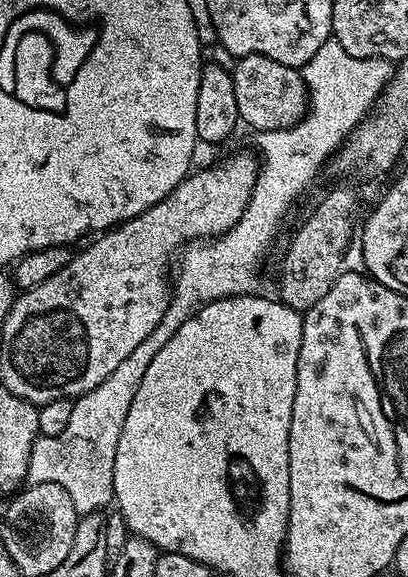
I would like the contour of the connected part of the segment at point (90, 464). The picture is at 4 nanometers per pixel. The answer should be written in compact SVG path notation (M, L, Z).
M333 39L325 41L320 47L320 51L316 51L316 55L312 55L312 59L307 65L301 66L300 72L304 83L306 84L306 92L308 94L308 112L313 115L314 119L308 119L303 117L302 122L299 125L294 125L290 129L281 129L280 131L268 131L267 133L258 133L256 139L258 139L257 152L260 154L260 168L258 170L258 182L254 188L254 194L250 200L250 206L244 211L244 215L236 223L236 227L229 230L229 232L222 234L221 237L207 240L205 243L194 243L189 246L181 254L180 262L182 266L177 266L176 276L172 281L172 296L170 298L170 306L166 309L164 319L158 326L152 331L152 335L148 339L144 339L144 343L140 343L140 347L136 347L136 351L132 351L132 355L128 355L128 359L124 359L124 363L120 363L120 367L116 367L116 371L112 371L112 375L108 375L108 379L104 379L104 383L100 383L92 391L88 391L84 396L77 398L74 401L74 407L72 409L72 420L68 423L68 427L64 431L60 431L60 435L55 437L39 436L38 440L34 442L32 447L32 455L30 456L30 462L28 463L28 471L26 472L30 485L39 485L40 483L56 483L60 487L64 487L64 491L68 491L68 495L72 495L72 503L77 507L79 514L82 515L94 515L102 509L106 504L111 504L114 501L114 468L116 467L116 445L120 443L120 431L124 431L124 419L128 419L128 409L132 407L132 399L136 399L136 391L140 388L140 381L144 379L144 373L148 371L148 365L152 363L152 359L162 347L164 343L168 343L168 339L172 339L172 335L176 332L183 323L190 318L190 316L196 312L199 306L207 305L210 301L219 301L225 297L241 297L243 295L254 295L259 292L258 280L262 277L262 260L266 257L266 252L270 249L270 244L278 237L278 228L282 225L282 220L290 213L290 208L298 201L298 196L313 183L314 180L318 181L320 174L316 172L316 165L322 165L318 161L308 161L308 155L306 155L306 135L308 131L320 131L320 129L332 129L334 127L334 143L336 143L337 149L341 149L342 144L350 138L350 134L357 129L358 124L361 121L365 121L370 116L375 105L378 104L379 97L382 96L384 87L390 81L390 75L392 72L391 62L385 61L377 57L376 59L360 59L356 55L348 55L348 51L344 51L344 47L340 47L340 43Z

